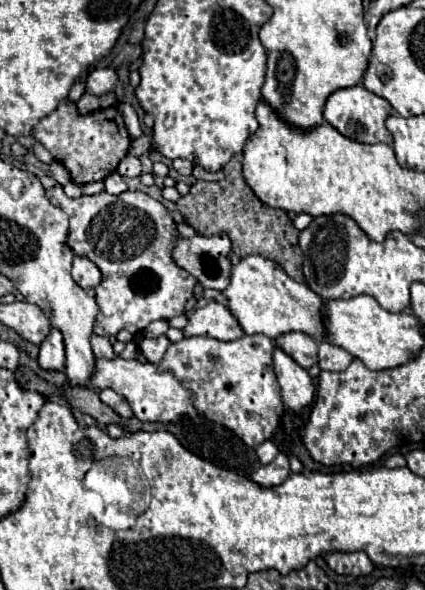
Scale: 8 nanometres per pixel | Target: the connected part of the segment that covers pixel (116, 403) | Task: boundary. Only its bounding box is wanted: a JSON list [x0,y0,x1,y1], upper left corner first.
[99,390,133,418]

